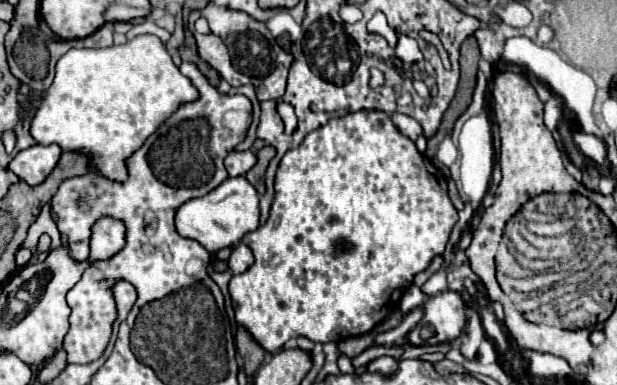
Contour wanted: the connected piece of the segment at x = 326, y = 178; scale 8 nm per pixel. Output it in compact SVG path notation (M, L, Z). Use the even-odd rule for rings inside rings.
M357 111L357 113L347 113L345 117L329 119L327 125L319 127L317 131L311 131L299 147L285 153L285 157L279 163L277 175L275 175L275 199L271 205L269 219L267 219L265 227L259 227L257 231L251 231L243 237L243 243L255 255L255 263L245 273L233 275L233 279L229 283L229 293L231 293L233 307L235 307L235 319L239 325L243 325L247 331L251 331L251 335L257 339L257 343L265 351L273 351L273 353L283 349L289 339L297 339L297 337L307 337L315 343L329 343L329 341L341 341L341 339L347 339L353 335L363 335L363 333L371 331L377 323L381 323L387 315L391 315L397 309L397 303L399 303L403 291L413 283L413 277L417 273L421 273L435 255L443 255L455 223L457 223L457 211L449 199L445 177L427 157L423 157L417 151L415 143L409 137L405 137L397 131L397 127L393 125L393 121L389 119L387 113ZM341 239L351 243L351 249L345 253L335 251L335 243Z

